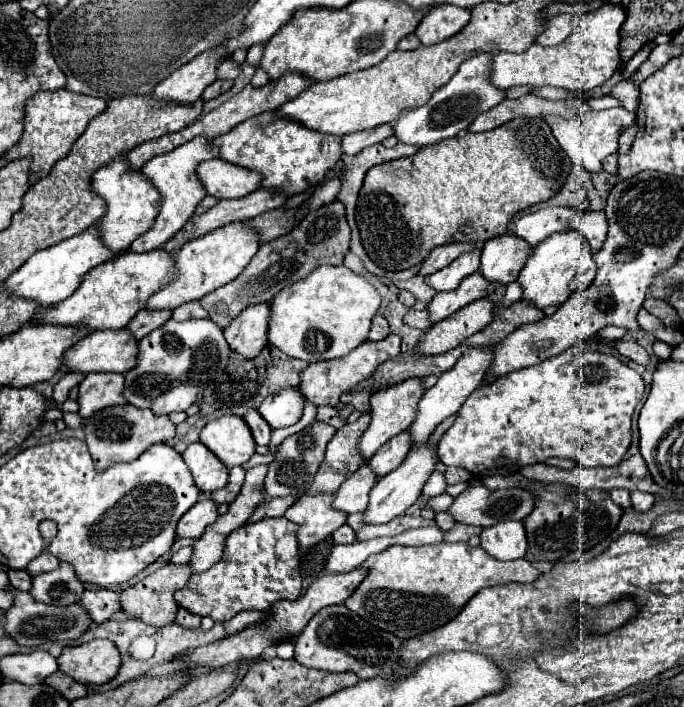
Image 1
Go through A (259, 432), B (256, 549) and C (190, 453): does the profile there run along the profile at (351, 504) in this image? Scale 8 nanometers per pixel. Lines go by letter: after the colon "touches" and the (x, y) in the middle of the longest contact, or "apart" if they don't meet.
A: apart
B: apart
C: apart

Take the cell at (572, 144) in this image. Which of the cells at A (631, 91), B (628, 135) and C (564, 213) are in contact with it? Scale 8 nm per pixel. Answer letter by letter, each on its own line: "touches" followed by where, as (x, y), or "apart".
A: touches (627, 110)
B: touches (620, 135)
C: apart

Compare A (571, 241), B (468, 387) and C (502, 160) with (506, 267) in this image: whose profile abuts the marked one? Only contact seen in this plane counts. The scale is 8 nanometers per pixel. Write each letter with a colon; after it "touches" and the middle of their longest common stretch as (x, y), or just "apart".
A: touches (524, 263)
B: apart
C: touches (496, 236)

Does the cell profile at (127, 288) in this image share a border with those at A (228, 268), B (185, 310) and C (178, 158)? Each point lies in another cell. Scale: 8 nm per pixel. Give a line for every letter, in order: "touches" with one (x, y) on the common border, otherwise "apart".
A: touches (166, 283)
B: apart
C: touches (144, 252)

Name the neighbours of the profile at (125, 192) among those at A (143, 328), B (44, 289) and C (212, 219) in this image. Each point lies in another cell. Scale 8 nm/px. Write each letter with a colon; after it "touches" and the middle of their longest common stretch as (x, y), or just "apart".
A: apart
B: touches (103, 243)
C: apart

